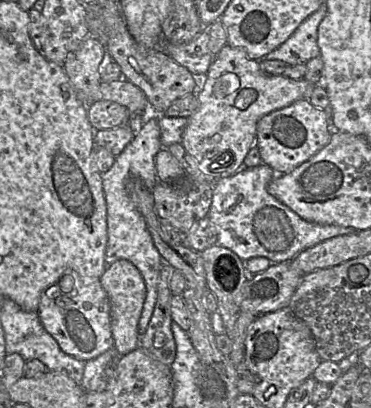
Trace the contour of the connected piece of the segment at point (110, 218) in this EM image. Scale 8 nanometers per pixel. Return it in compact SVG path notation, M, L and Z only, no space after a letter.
M148 114L140 128L135 132L132 141L115 158L114 164L102 174L102 185L107 205L107 246L105 251L106 265L117 260L131 262L141 273L146 285L146 298L138 322L138 334L143 336L153 315L158 298L158 283L164 262L147 229L141 213L132 202L127 183L131 178L140 179L146 188L152 191L158 183L155 168L155 157L160 149L168 148L175 143L182 143L183 133L188 119L183 117L167 117L164 114Z

